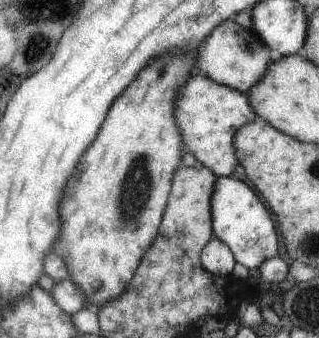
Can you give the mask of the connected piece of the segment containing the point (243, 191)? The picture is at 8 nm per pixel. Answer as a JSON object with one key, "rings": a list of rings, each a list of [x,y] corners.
{"rings":[[[217,177],[209,196],[209,209],[212,212],[212,231],[230,249],[235,262],[244,268],[256,268],[263,260],[276,255],[276,230],[256,191],[244,182],[234,178]]]}

